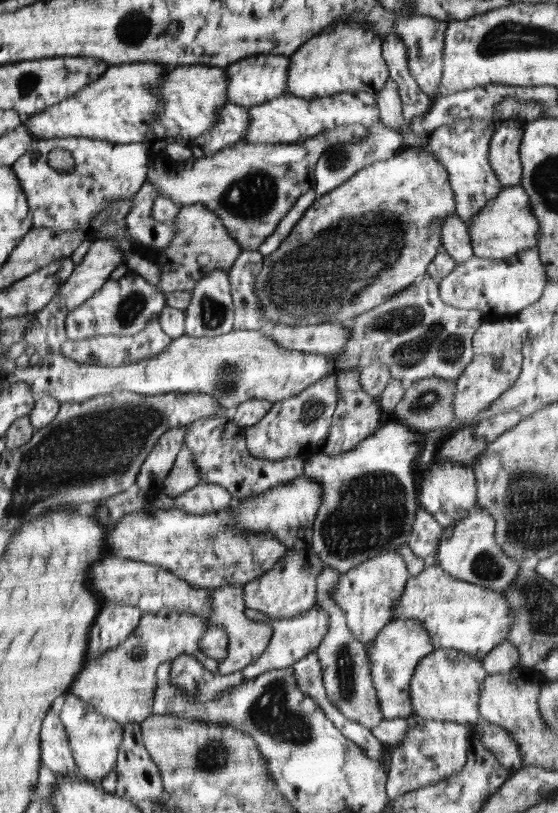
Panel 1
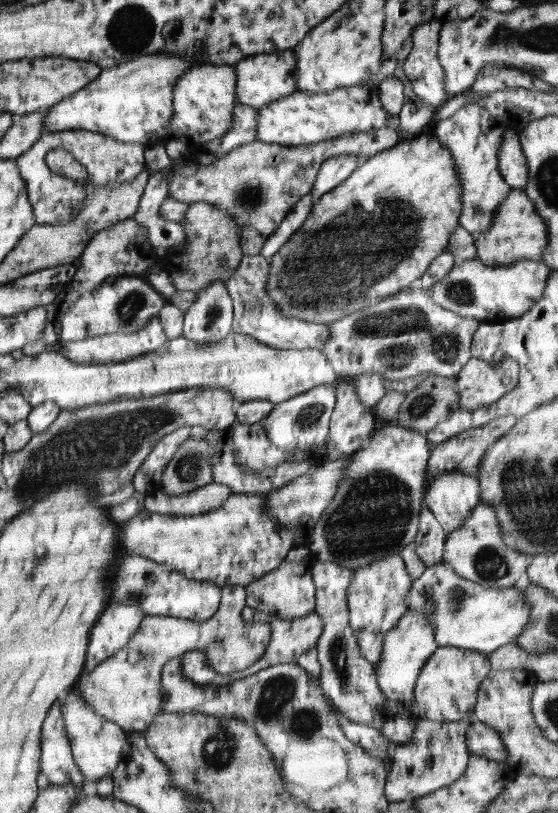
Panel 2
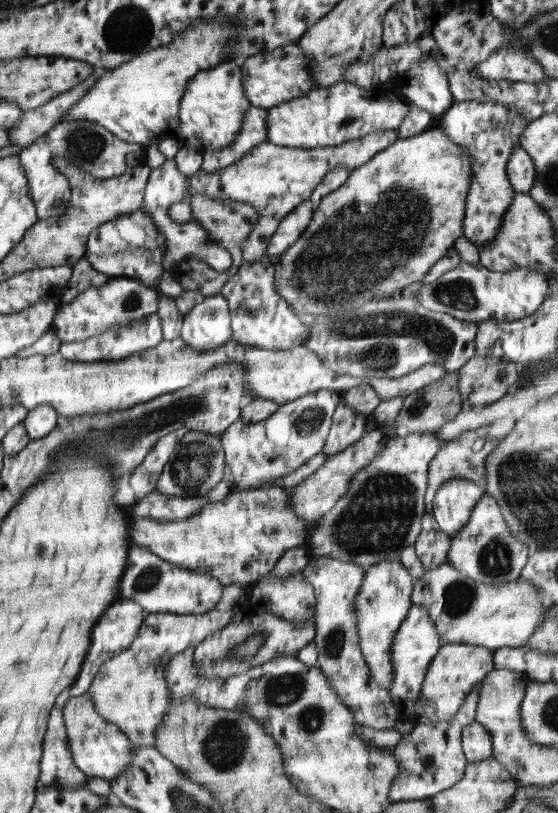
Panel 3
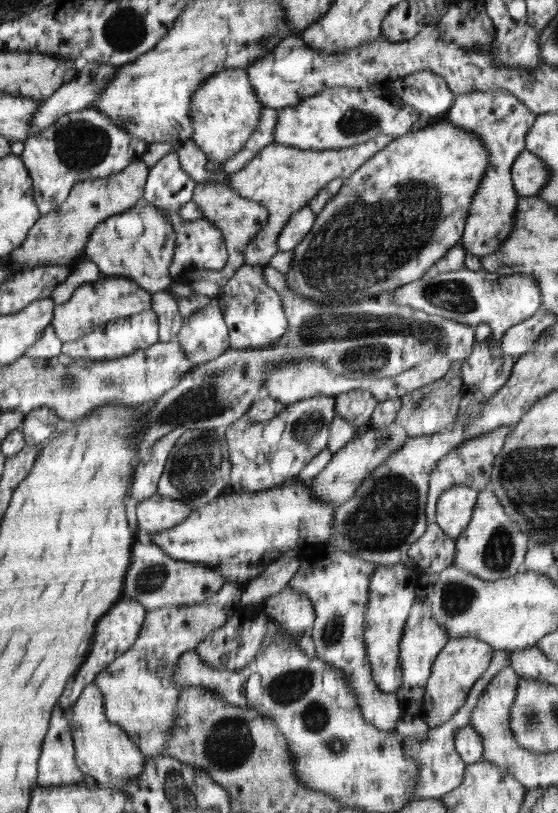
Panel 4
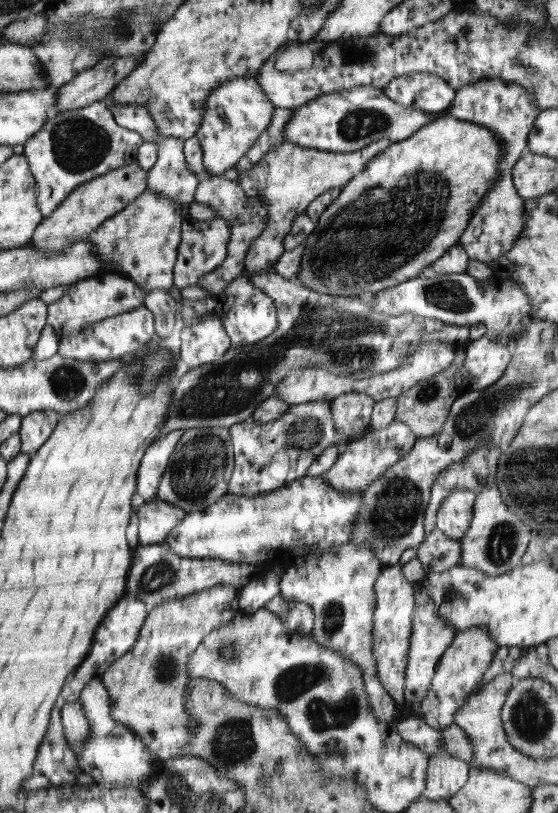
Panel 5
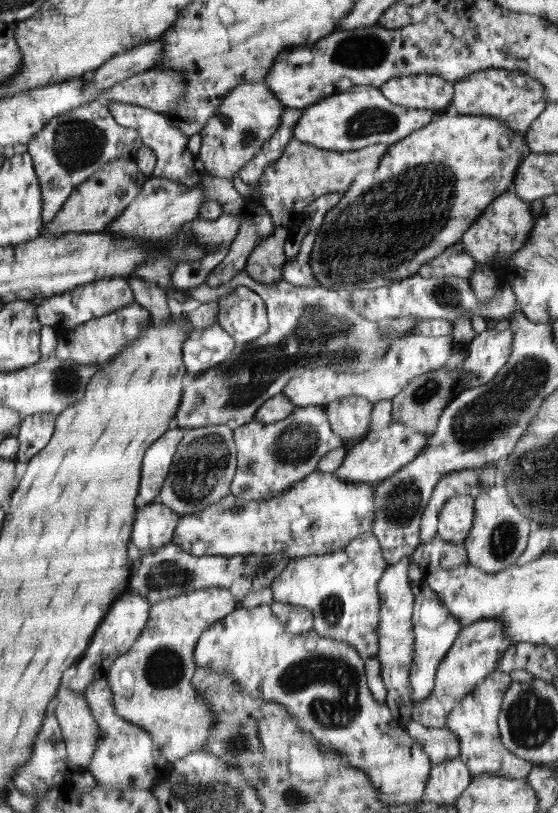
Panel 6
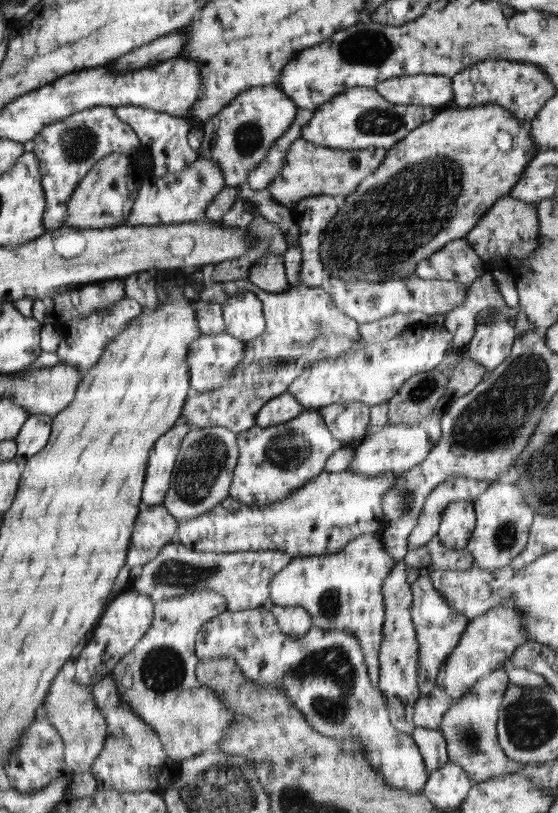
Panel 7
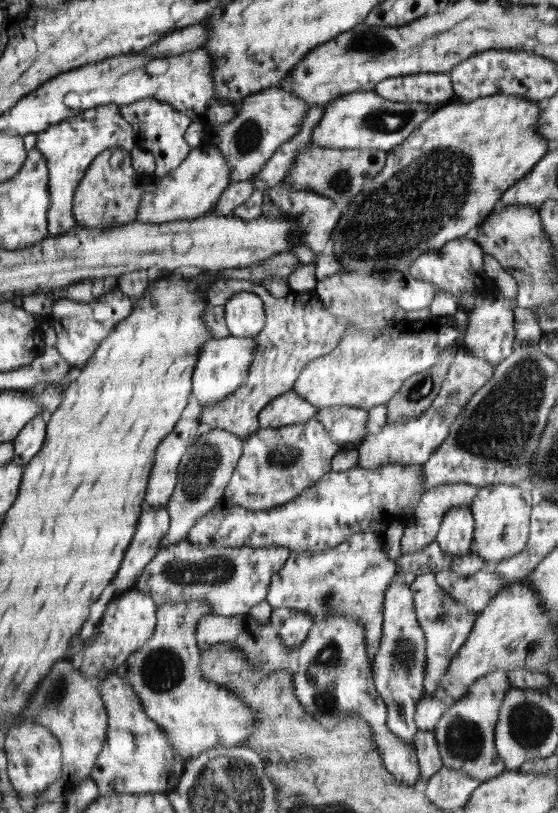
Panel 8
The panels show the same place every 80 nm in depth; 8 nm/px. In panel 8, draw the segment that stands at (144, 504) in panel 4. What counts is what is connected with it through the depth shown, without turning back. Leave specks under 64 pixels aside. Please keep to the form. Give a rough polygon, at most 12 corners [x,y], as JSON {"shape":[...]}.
{"shape":[[163,507],[141,511],[112,598],[133,588],[167,532]]}

